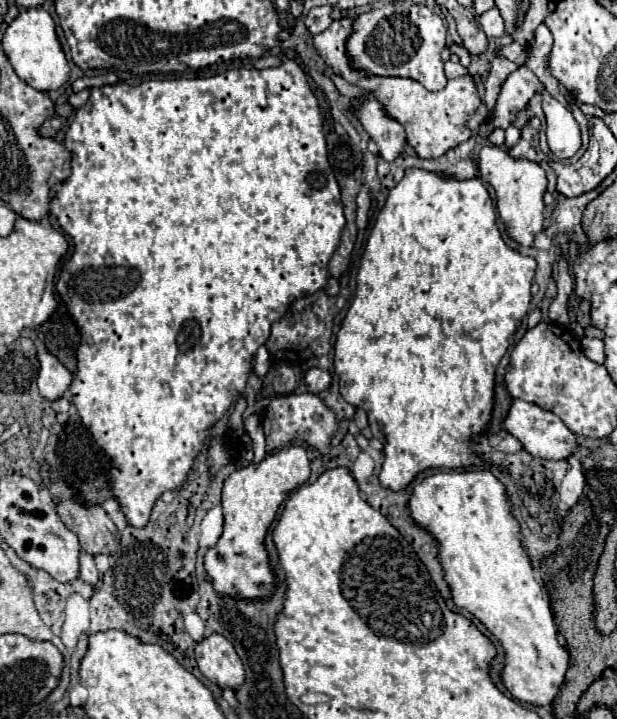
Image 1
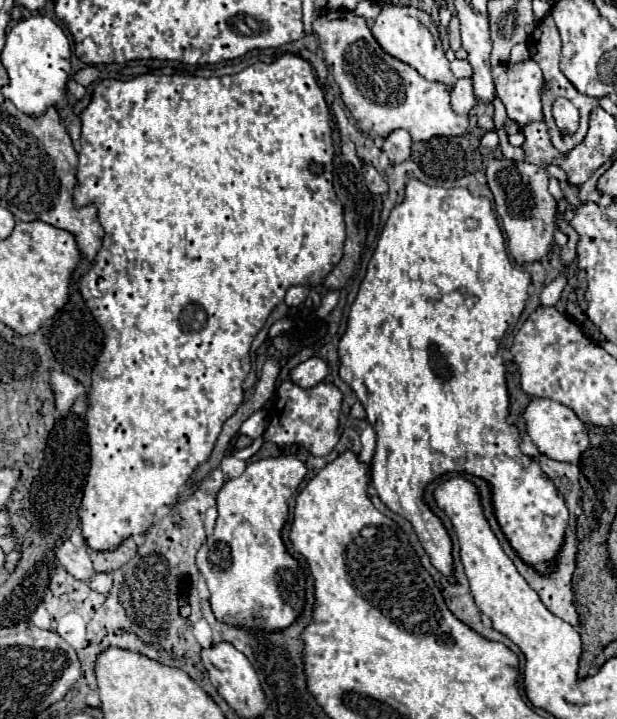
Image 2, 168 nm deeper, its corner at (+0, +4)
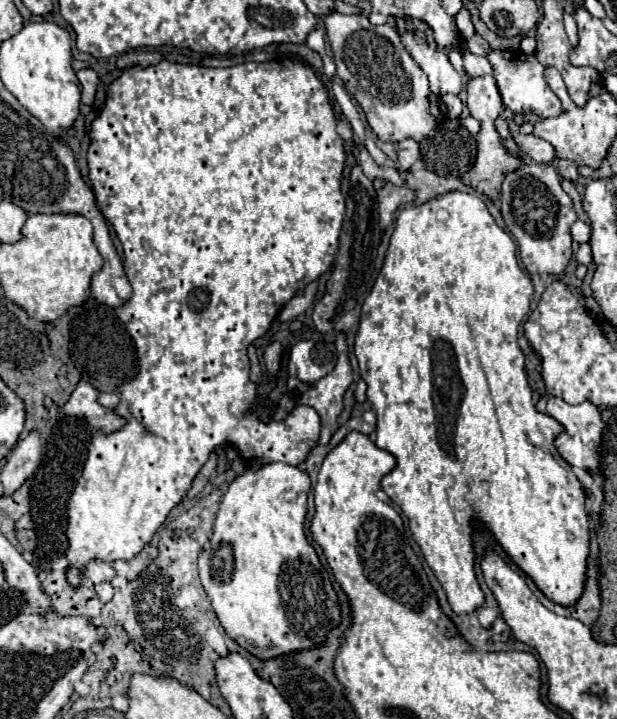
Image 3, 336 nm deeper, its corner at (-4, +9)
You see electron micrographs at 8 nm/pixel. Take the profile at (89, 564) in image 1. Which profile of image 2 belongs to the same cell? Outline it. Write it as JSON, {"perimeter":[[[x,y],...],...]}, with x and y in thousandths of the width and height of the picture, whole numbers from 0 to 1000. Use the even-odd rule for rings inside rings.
{"perimeter":[[[156,796],[156,801],[146,807],[146,818],[156,821],[156,823],[162,823],[162,826],[175,826],[178,818],[182,818],[182,807],[172,798]]]}

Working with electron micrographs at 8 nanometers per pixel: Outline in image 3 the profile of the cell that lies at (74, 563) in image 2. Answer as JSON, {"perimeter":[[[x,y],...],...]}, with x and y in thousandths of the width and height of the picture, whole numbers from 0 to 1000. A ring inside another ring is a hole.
{"perimeter":[[[162,777],[143,780],[136,797],[139,797],[139,803],[143,803],[149,811],[165,811],[165,808],[182,808],[182,805],[185,805],[185,791],[182,791],[175,783],[162,780]]]}

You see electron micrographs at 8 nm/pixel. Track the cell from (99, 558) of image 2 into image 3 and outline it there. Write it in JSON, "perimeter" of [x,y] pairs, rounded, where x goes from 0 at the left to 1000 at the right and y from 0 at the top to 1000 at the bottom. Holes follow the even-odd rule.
{"perimeter":[[[233,761],[233,766],[227,766],[227,772],[220,772],[220,777],[211,777],[211,780],[201,780],[201,777],[191,777],[182,783],[182,791],[188,794],[188,800],[194,803],[204,803],[204,805],[217,805],[227,800],[227,794],[233,794],[233,789],[256,772],[253,761]]]}

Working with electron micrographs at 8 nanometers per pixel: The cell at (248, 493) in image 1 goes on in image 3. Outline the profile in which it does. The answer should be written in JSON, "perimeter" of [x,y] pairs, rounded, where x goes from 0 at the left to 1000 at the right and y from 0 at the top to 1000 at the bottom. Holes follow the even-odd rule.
{"perimeter":[[[434,644],[386,661],[357,697],[340,758],[321,775],[327,814],[366,880],[418,917],[515,900],[528,880],[551,866],[551,841],[535,800],[493,744],[496,688],[502,663],[467,644]]]}

